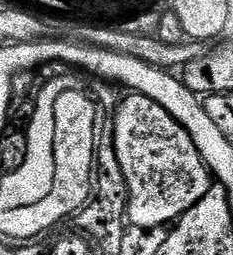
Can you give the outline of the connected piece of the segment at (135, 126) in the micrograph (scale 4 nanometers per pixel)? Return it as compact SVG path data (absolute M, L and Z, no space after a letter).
M138 92L128 93L128 97L116 107L112 134L114 146L119 146L119 158L125 174L133 186L131 214L137 224L159 224L175 214L187 210L203 192L207 190L207 176L201 164L204 162L182 130L182 124L168 112L164 103L154 97Z

